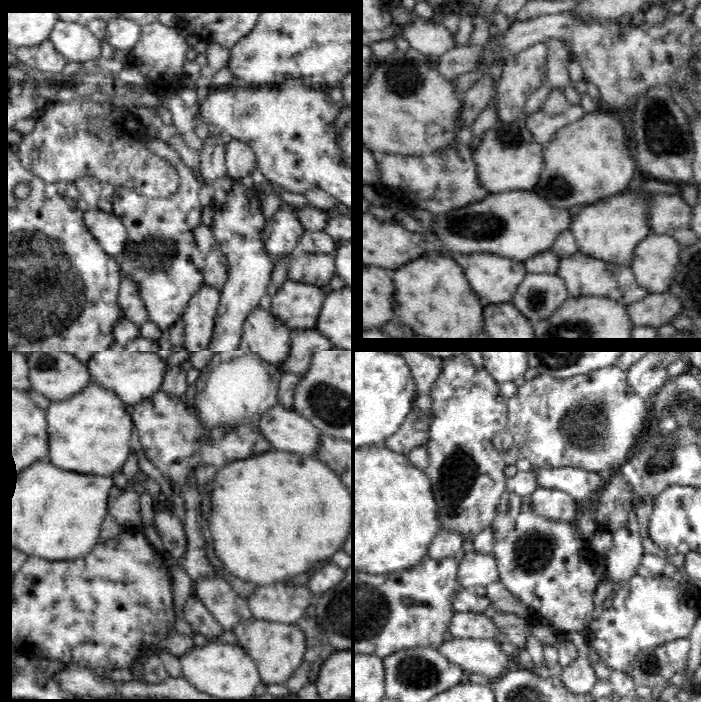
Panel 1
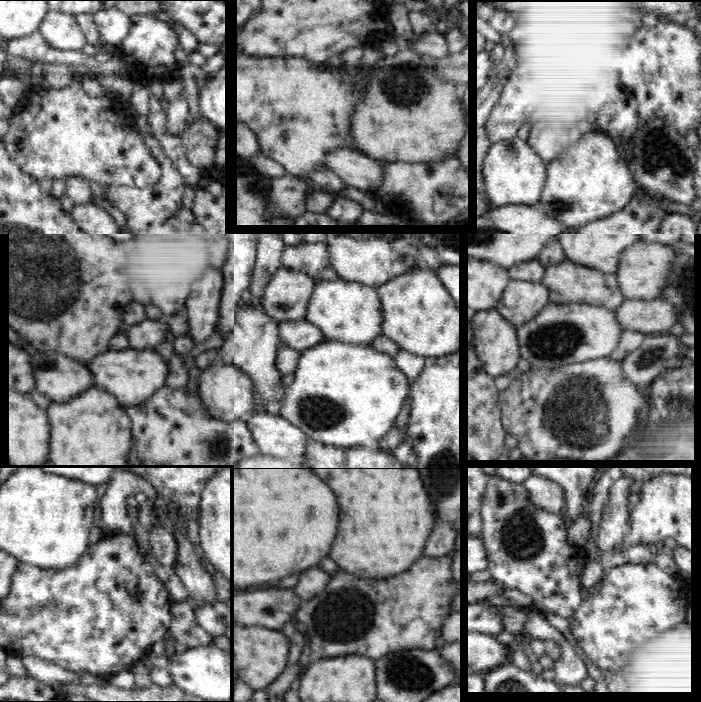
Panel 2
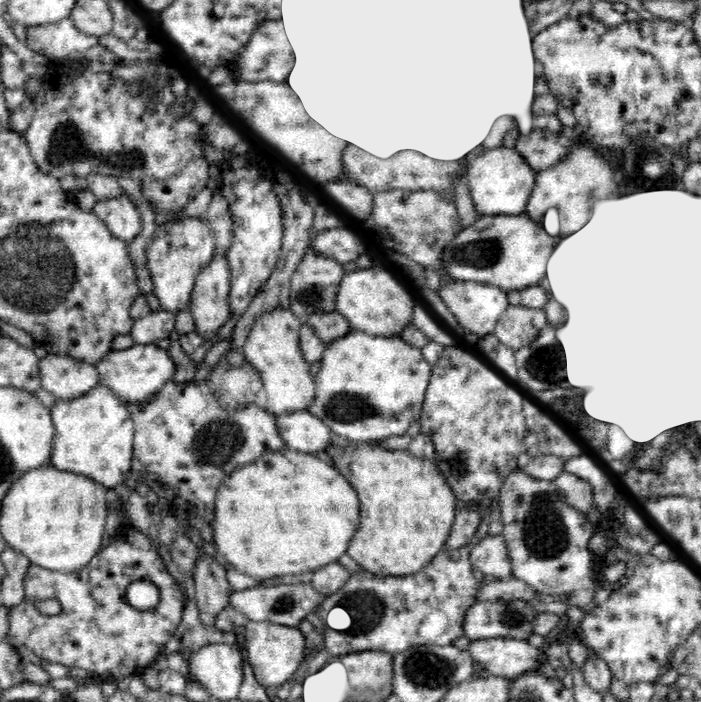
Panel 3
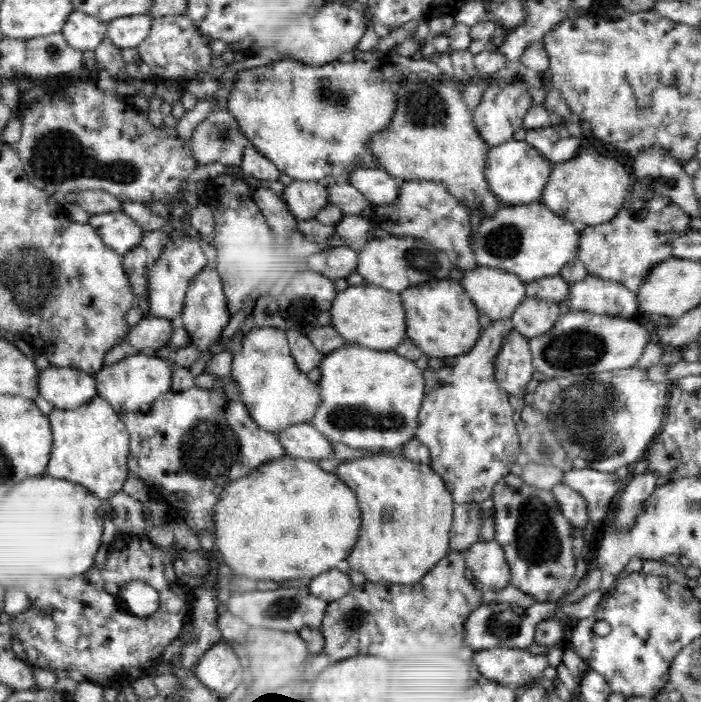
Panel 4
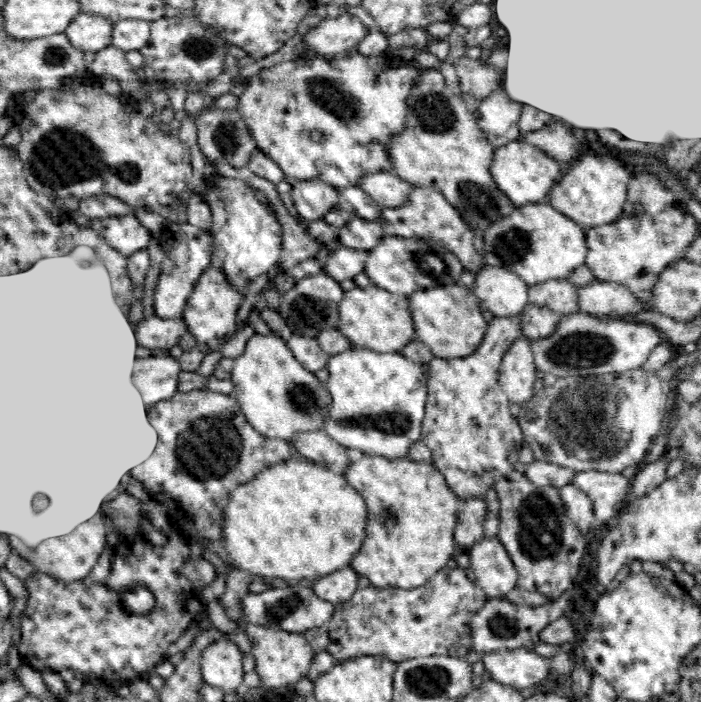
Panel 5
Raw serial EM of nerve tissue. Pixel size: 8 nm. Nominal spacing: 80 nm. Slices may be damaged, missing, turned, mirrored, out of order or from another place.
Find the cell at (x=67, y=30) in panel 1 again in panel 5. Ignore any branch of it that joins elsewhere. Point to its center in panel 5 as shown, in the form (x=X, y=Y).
(x=91, y=33)

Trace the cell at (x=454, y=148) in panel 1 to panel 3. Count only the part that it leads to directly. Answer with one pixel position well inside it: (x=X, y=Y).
(x=423, y=223)

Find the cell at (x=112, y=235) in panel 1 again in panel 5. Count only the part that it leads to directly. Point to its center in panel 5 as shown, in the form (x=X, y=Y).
(x=127, y=235)

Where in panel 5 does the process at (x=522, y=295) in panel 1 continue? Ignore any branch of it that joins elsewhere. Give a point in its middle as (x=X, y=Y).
(x=536, y=322)

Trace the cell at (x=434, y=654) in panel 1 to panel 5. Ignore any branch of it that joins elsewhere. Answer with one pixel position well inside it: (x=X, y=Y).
(x=424, y=687)

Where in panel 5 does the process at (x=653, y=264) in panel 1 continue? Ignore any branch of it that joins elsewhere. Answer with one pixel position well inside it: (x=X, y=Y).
(x=684, y=291)

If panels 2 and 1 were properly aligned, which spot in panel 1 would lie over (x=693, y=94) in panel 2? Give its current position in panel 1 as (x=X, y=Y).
(x=696, y=79)

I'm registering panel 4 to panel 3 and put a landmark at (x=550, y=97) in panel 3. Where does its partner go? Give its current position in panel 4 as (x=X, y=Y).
(x=555, y=92)

